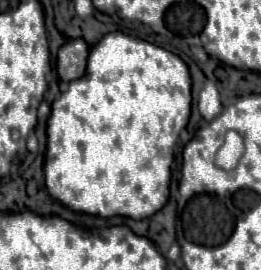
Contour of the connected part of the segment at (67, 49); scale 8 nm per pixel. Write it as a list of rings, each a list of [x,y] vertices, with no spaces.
[[[72,39],[66,41],[58,49],[58,61],[56,61],[56,71],[62,81],[74,81],[86,73],[86,61],[88,61],[88,45],[84,39]]]

